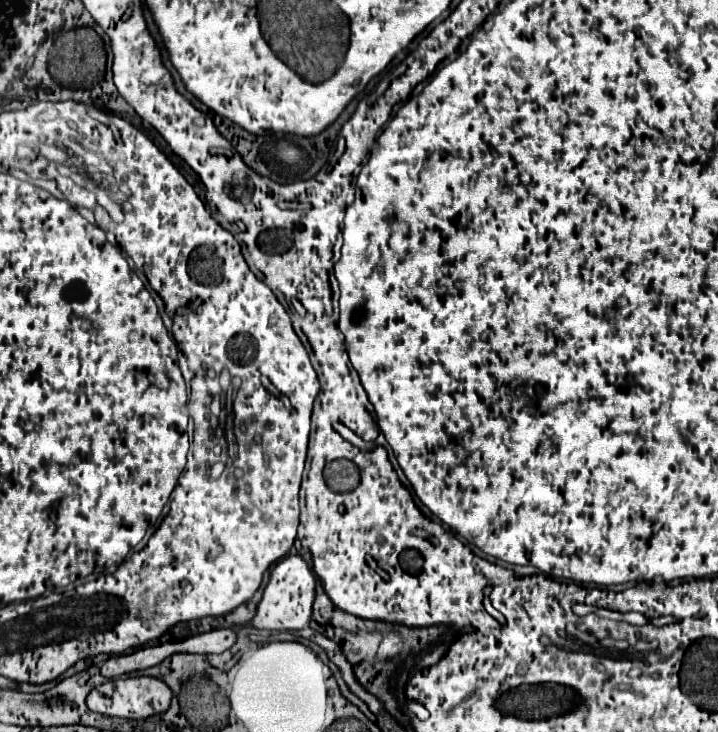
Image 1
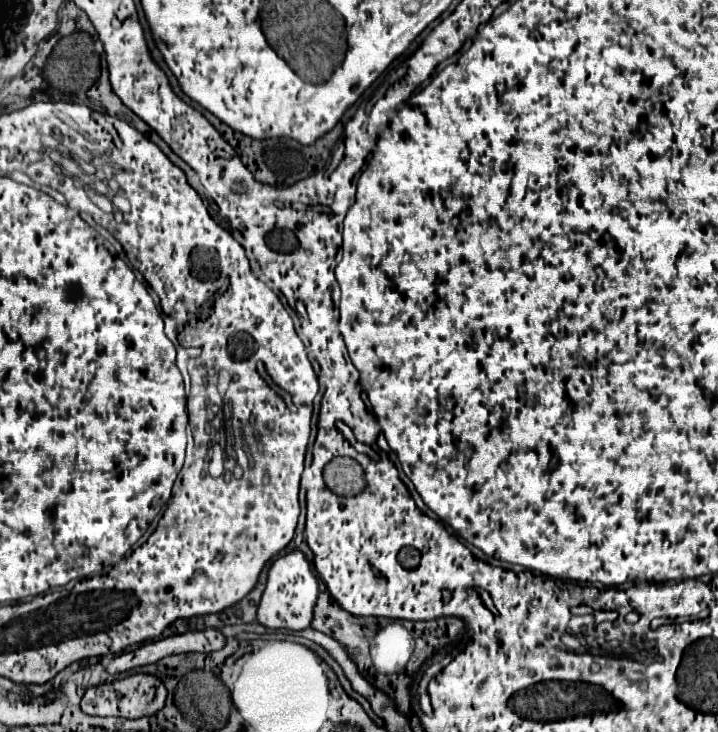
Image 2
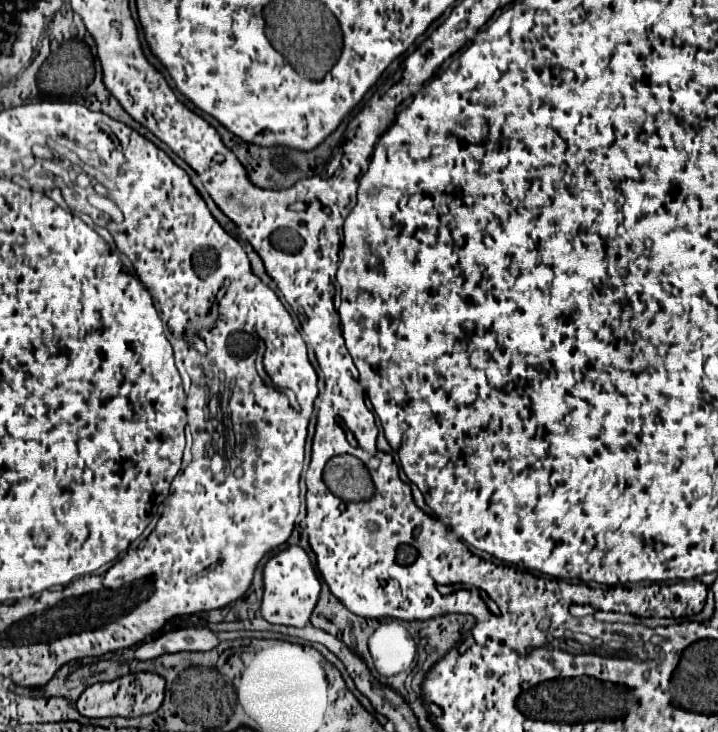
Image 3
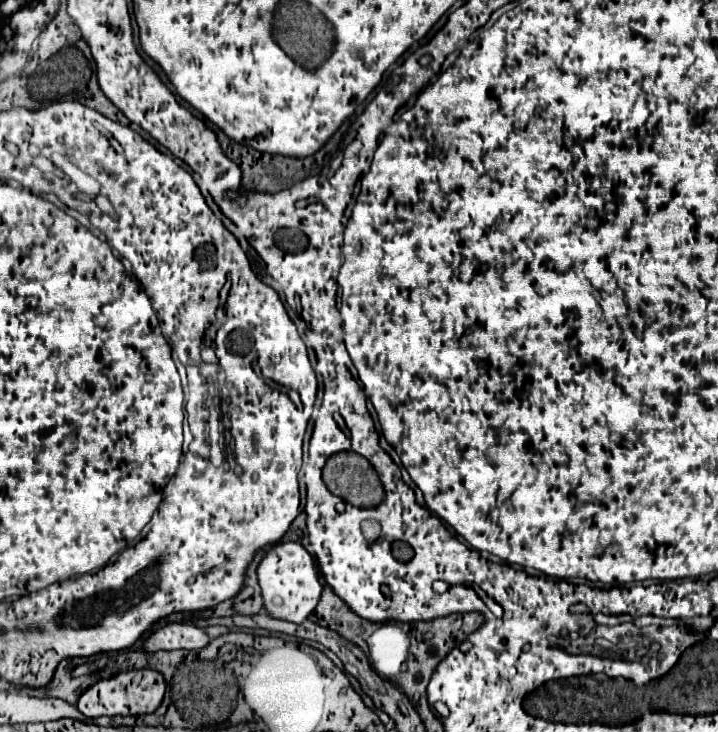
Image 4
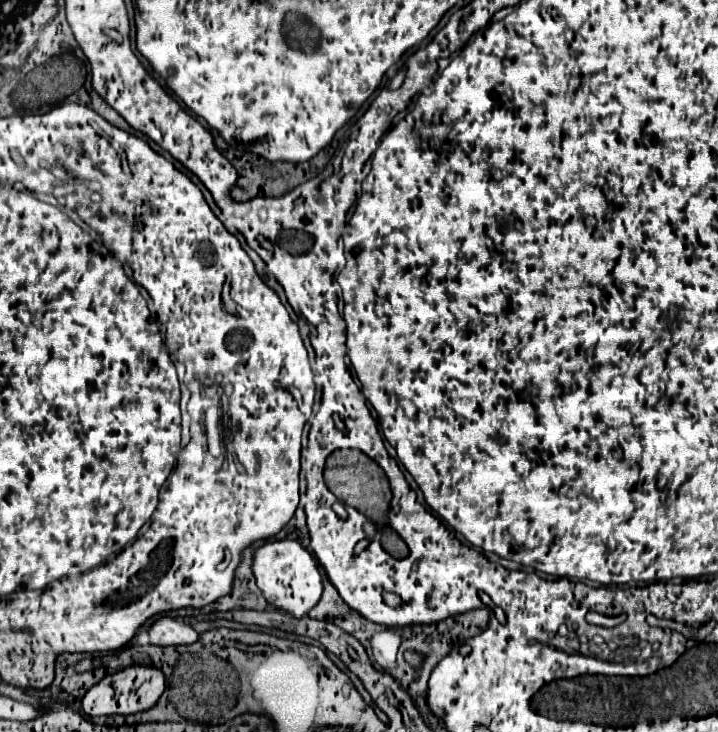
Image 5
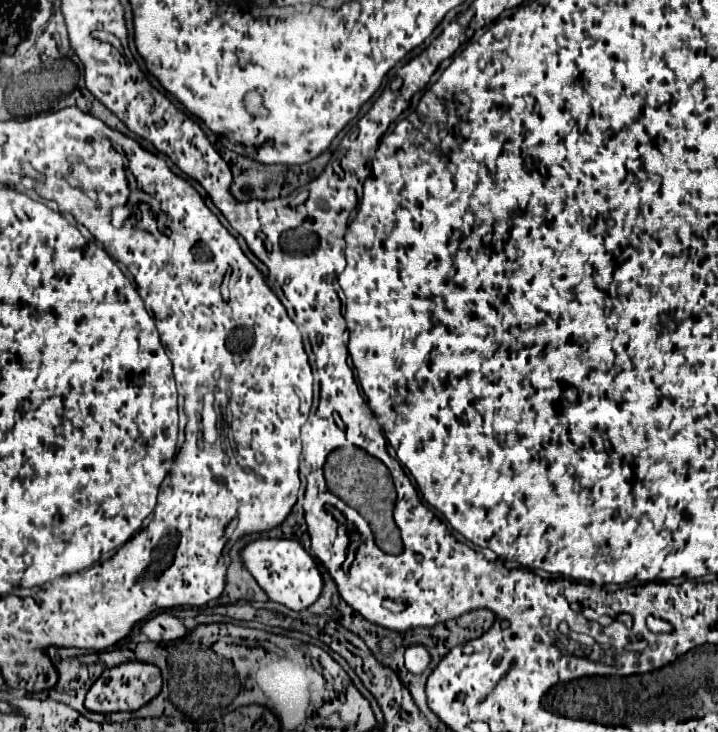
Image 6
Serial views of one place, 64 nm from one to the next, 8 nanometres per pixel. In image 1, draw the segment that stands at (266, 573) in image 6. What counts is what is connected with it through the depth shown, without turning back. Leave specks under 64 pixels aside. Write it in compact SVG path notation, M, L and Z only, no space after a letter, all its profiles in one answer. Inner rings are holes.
M300 556L282 558L270 574L270 582L264 590L256 616L252 618L250 624L258 630L302 630L310 622L314 588L316 588L316 578Z

